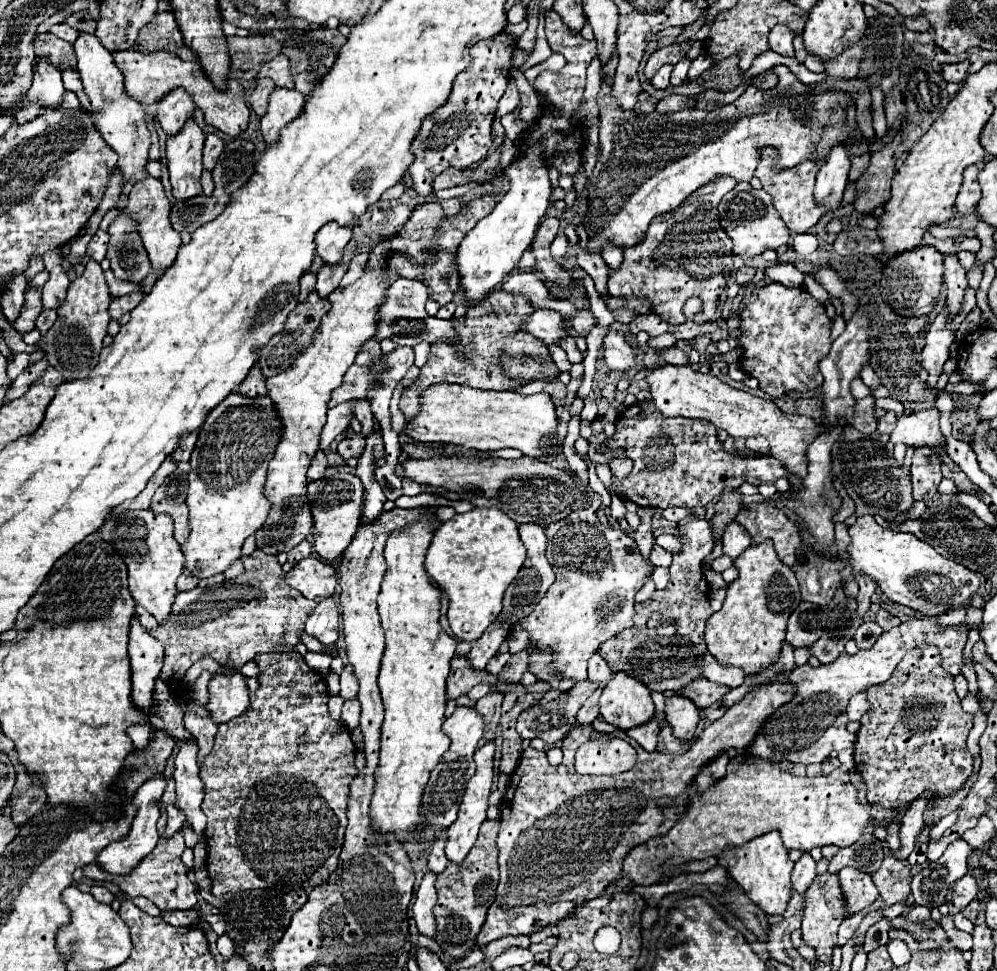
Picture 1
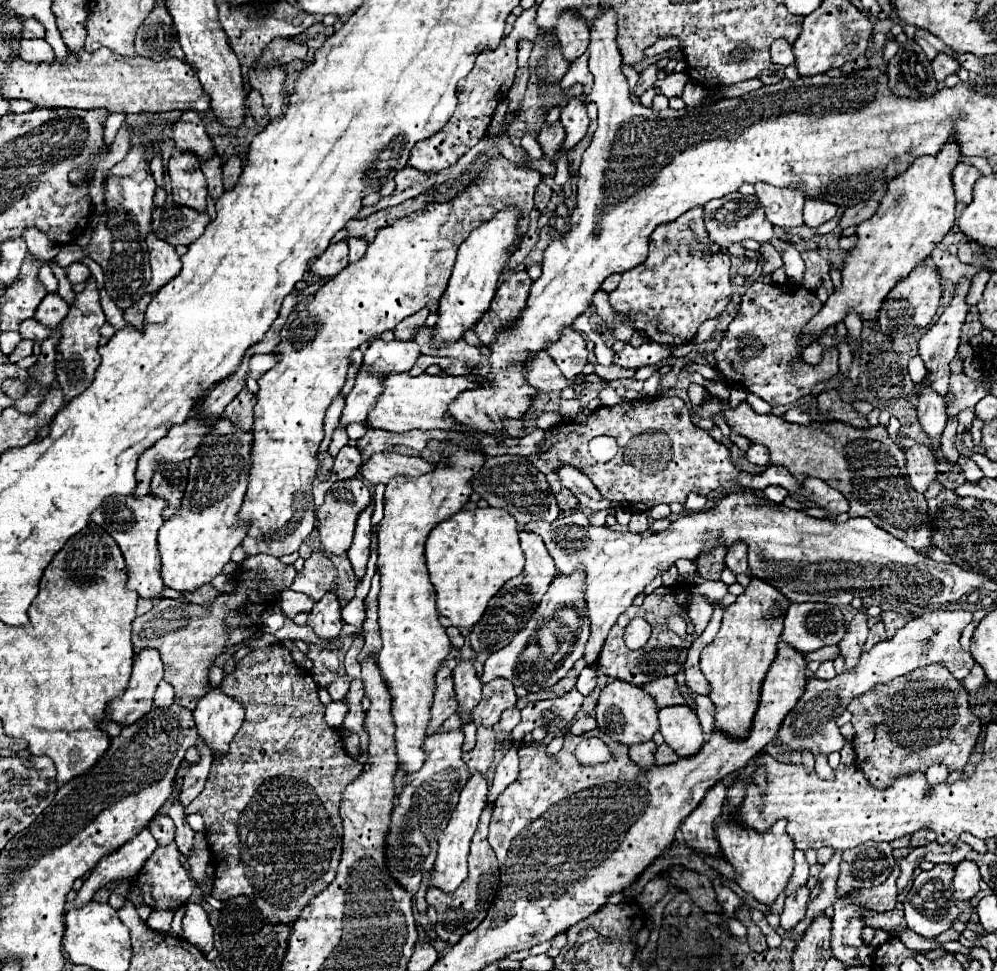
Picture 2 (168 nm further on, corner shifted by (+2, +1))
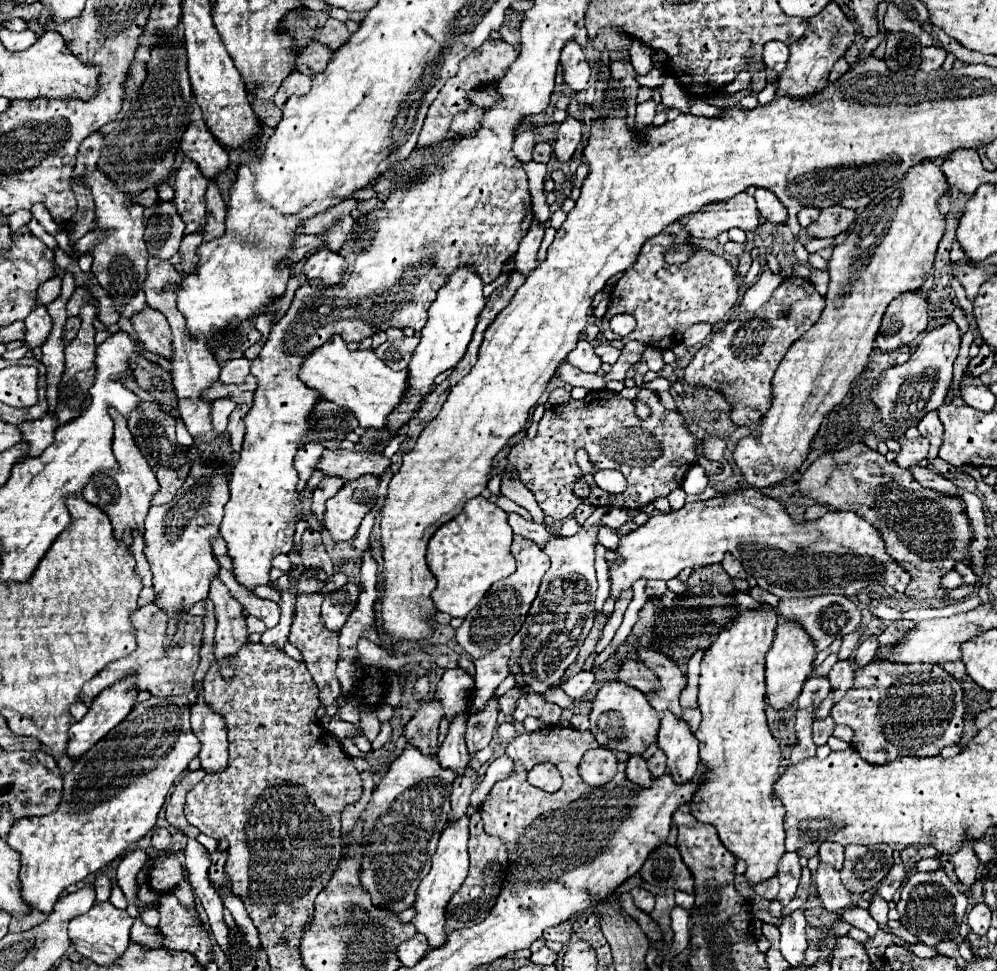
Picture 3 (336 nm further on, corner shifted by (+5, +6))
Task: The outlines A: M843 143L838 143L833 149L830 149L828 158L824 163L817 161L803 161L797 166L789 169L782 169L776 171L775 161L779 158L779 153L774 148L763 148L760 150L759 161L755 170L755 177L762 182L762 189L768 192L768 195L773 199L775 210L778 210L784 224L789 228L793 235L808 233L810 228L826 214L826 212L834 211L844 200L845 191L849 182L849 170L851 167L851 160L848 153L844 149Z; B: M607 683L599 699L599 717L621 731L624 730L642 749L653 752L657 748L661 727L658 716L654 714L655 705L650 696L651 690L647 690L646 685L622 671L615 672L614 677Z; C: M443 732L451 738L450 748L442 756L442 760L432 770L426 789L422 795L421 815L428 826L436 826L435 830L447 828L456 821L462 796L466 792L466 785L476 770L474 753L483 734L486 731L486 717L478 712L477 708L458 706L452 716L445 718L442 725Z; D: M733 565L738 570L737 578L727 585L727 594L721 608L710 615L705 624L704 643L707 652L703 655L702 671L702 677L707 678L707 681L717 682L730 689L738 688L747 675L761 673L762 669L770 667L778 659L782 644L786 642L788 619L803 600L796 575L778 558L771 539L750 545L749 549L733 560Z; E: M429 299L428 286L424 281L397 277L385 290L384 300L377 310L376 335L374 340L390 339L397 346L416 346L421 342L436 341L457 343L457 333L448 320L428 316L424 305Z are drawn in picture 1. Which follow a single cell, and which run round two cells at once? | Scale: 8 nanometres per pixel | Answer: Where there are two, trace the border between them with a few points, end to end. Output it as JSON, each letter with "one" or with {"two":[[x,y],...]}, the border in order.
{"A":{"two":[[821,163],[814,180],[813,197],[828,209]]},"B":{"two":[[654,714],[648,721],[624,730]]},"C":"one","D":{"two":[[707,651],[723,664],[739,666],[746,675]]},"E":"one"}

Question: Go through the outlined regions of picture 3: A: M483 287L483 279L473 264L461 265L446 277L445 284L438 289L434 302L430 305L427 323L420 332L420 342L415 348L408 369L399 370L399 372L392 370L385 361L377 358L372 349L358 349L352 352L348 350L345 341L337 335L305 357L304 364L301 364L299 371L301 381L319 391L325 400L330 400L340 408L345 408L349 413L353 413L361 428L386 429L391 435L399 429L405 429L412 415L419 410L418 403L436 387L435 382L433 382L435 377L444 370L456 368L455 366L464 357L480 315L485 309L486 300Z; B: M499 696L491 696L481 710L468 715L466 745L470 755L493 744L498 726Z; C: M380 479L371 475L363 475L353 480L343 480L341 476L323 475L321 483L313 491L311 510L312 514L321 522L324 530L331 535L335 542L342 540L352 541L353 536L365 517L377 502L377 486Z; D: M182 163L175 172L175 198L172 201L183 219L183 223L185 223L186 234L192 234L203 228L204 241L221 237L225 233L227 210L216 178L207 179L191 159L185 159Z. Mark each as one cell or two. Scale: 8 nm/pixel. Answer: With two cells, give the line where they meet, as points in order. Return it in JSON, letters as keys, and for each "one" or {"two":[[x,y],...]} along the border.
{"A":{"two":[[408,369],[408,387],[404,393],[404,399],[388,417],[386,428]]},"B":"one","C":{"two":[[346,481],[325,503],[322,521]]},"D":{"two":[[209,179],[204,193],[205,223],[203,228]]}}

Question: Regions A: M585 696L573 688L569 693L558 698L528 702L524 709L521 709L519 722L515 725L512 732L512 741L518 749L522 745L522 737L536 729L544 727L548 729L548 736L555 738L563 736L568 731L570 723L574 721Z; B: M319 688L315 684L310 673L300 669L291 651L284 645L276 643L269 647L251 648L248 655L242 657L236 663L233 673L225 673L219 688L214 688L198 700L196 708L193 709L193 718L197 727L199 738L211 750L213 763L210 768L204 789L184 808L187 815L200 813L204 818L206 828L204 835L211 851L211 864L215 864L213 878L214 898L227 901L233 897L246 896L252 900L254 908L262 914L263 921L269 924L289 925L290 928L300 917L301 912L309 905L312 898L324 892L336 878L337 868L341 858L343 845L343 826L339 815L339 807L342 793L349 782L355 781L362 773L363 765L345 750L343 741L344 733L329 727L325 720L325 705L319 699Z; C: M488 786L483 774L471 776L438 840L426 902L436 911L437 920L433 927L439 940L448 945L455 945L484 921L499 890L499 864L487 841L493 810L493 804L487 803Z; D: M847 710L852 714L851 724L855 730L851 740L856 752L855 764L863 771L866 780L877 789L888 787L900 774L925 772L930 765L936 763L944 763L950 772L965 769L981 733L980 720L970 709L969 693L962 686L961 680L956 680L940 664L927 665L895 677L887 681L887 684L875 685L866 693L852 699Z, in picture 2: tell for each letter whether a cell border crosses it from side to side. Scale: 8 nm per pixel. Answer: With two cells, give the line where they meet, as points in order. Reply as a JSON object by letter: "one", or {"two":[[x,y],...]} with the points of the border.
{"A":"one","B":{"two":[[218,688],[241,704],[244,715],[231,738],[228,752],[213,760]]},"C":{"two":[[487,803],[478,817],[471,837],[465,879],[449,893],[436,887],[429,889]]},"D":"one"}

